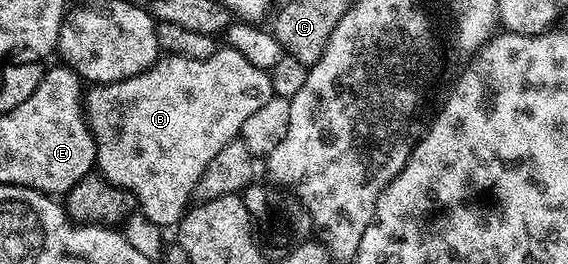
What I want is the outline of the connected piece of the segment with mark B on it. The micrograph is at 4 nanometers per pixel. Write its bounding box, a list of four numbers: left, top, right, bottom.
[83,47,275,227]

